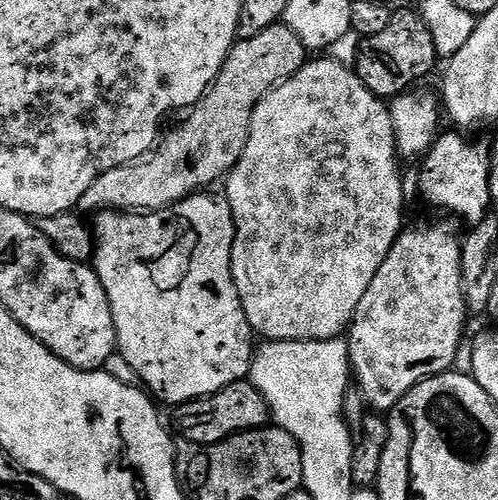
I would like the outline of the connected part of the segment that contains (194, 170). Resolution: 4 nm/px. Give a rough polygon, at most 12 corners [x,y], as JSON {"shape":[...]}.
{"shape":[[239,38],[149,155],[96,177],[82,213],[159,211],[221,184],[256,105],[308,48]]}

